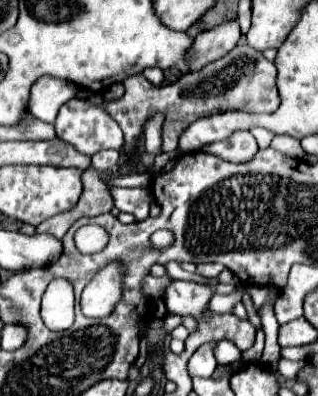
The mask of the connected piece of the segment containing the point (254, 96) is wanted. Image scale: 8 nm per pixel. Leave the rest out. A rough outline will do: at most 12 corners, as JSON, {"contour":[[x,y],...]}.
{"contour":[[257,49],[171,85],[141,73],[107,103],[129,153],[147,117],[165,113],[161,151],[177,149],[199,117],[279,107],[277,69]]}

